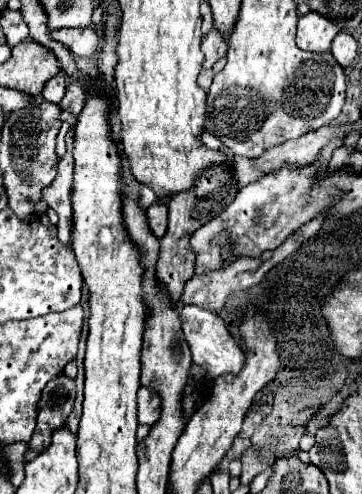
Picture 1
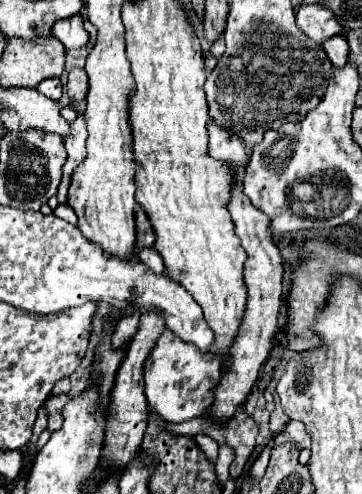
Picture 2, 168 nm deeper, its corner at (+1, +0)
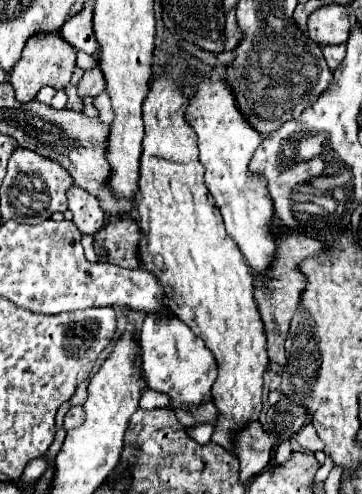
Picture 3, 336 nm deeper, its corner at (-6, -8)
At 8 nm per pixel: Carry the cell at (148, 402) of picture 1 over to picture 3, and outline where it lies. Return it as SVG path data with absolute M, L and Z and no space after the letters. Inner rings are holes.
M147 314L139 334L139 346L143 354L141 368L149 382L149 388L169 394L173 408L177 408L179 404L195 406L209 398L211 386L217 378L217 364L205 342L199 340L199 336L195 336L179 318L171 314L169 320L165 320L163 316Z

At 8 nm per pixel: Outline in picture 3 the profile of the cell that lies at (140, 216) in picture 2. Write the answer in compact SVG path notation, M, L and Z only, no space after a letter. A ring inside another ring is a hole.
M133 218L107 220L93 238L99 262L111 262L121 268L139 266L141 232Z

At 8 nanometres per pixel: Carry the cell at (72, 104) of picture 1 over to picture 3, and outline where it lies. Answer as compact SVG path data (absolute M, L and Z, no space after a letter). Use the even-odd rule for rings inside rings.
M97 66L91 68L91 70L87 70L87 72L83 74L83 78L81 78L77 90L79 90L79 96L81 96L81 98L87 98L87 96L95 98L97 94L101 94L101 92L105 90L103 72L101 72Z

